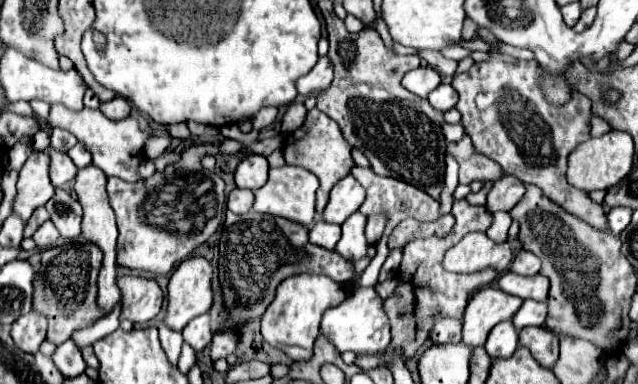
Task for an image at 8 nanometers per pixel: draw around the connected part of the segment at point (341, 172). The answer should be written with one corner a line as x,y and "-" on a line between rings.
317,107
307,113
307,119
299,129
295,129
293,133
289,133
285,137
283,153
285,153
285,161
289,165
299,165
317,175
317,179
321,183
317,189
317,213
319,215
325,209
325,203
327,203
327,197
329,197
329,191
333,189
333,185
339,179
343,179
345,175
349,175
351,167
355,165
353,157
351,157
351,145
345,143
341,129
323,111
317,111

